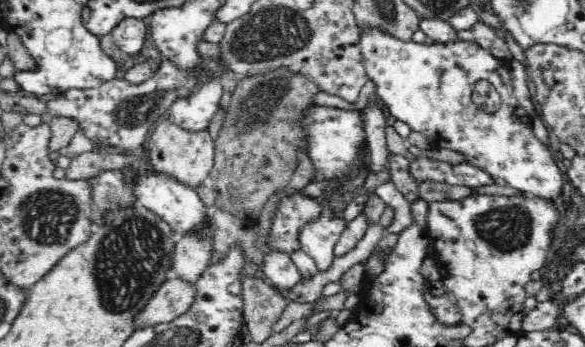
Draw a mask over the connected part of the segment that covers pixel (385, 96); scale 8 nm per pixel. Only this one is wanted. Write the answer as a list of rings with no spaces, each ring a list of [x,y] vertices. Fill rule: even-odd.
[[[361,28],[359,46],[368,79],[375,83],[375,93],[387,106],[390,115],[408,124],[411,130],[427,137],[431,148],[448,147],[465,154],[466,162],[491,176],[499,186],[515,188],[521,194],[537,196],[562,205],[563,176],[550,153],[549,146],[543,144],[531,130],[531,116],[519,104],[511,87],[509,59],[501,60],[484,50],[476,42],[449,40],[432,44],[399,40],[378,28]],[[486,80],[500,94],[501,106],[494,112],[481,111],[474,103],[472,92],[477,81]]]

